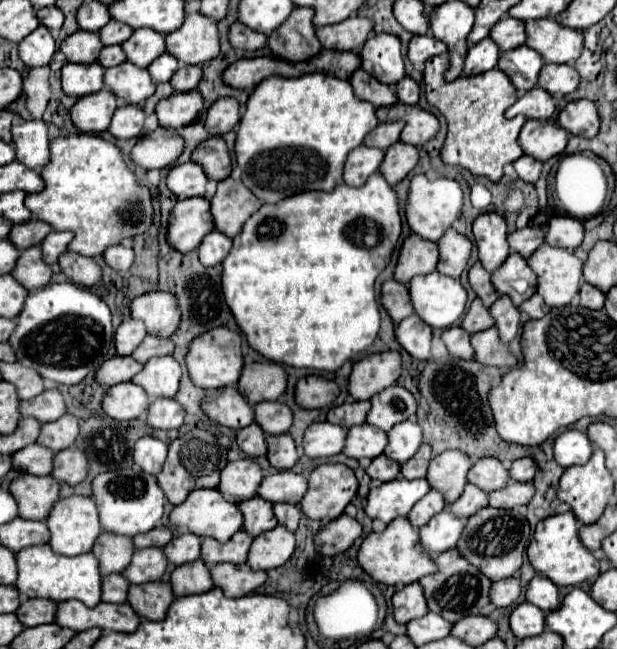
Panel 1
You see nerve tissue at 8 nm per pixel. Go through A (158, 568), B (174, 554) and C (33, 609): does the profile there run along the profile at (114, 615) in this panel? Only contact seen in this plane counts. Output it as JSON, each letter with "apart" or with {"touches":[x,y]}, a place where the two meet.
{"A":"apart","B":"apart","C":{"touches":[55,612]}}

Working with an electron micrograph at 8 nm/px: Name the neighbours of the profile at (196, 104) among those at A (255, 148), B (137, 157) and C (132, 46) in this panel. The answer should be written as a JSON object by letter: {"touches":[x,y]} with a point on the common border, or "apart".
{"A":"apart","B":{"touches":[167,128]},"C":"apart"}

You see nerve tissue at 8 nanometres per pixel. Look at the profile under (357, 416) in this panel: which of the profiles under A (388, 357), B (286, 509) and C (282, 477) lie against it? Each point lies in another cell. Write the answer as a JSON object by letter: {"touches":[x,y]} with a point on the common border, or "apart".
{"A":{"touches":[359,400]},"B":"apart","C":"apart"}

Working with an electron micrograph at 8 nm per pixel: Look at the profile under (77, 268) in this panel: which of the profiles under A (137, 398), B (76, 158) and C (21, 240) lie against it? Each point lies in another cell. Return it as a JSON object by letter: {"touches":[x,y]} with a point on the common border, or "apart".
{"A":"apart","B":{"touches":[81,254]},"C":"apart"}

